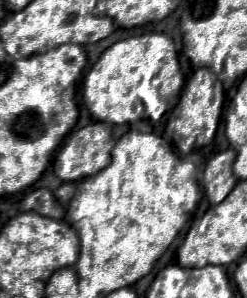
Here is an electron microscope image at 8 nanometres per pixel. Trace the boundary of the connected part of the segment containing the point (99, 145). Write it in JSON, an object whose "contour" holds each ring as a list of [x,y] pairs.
{"contour":[[[91,123],[73,131],[59,149],[53,171],[63,181],[79,181],[99,173],[111,161],[115,139],[107,123]]]}

